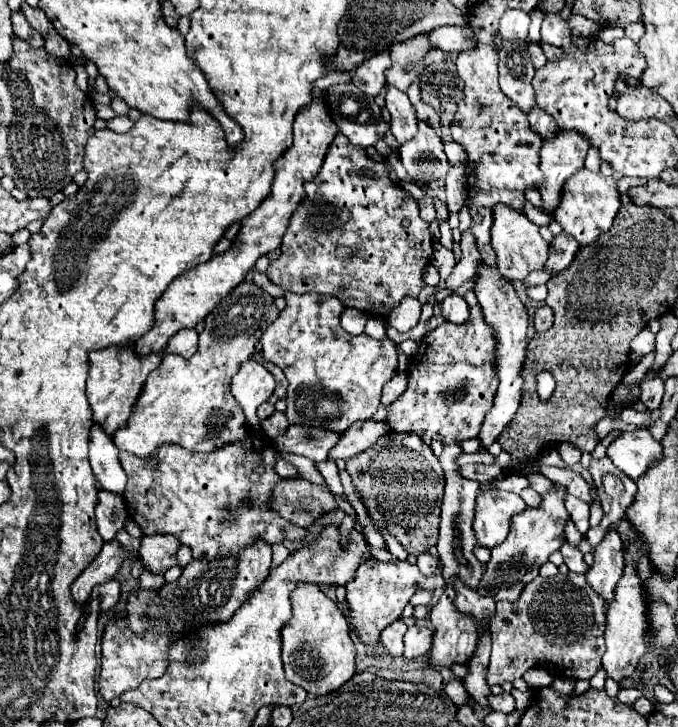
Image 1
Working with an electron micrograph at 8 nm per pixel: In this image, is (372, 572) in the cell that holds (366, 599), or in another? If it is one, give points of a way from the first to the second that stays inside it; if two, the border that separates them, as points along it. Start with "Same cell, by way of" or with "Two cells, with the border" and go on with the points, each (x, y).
Same cell, by way of (372, 586)

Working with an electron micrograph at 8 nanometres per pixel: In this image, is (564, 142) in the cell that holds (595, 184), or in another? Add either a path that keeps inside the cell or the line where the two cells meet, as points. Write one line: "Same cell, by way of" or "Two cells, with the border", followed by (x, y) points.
Two cells, with the border (553, 216), (554, 210), (560, 205), (566, 182), (576, 172), (585, 167)

